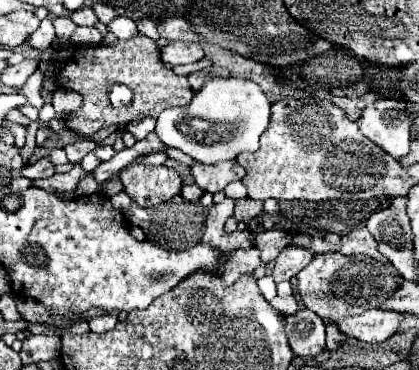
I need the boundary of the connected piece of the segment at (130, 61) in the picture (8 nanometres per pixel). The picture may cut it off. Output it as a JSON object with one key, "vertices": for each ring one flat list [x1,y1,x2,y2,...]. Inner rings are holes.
{"vertices":[[138,35,128,41,118,41,114,45,96,45,96,47,80,47,70,45,66,49,56,51,56,77,58,83,66,89,78,91,84,97,84,105,66,119,68,129,80,135,94,135,96,129,104,125,126,125,132,123,140,115,158,117,160,111,174,105,188,105,192,99,192,87,188,85,186,77,178,77,174,71,166,69,160,61,160,51,156,41,148,39,146,35],[62,55,70,55,62,61],[112,83,124,83,132,89,134,99,128,107,114,107,108,105,108,87]]}

